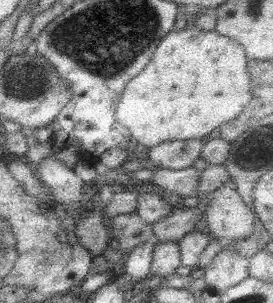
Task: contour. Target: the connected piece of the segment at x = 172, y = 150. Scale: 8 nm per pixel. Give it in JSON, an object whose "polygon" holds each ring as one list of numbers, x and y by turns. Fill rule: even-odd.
{"polygon":[[201,139,160,142,147,152,147,160,155,167,167,170,187,168,200,156]]}

